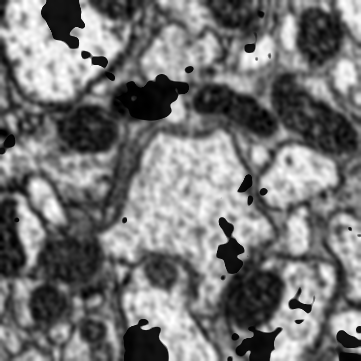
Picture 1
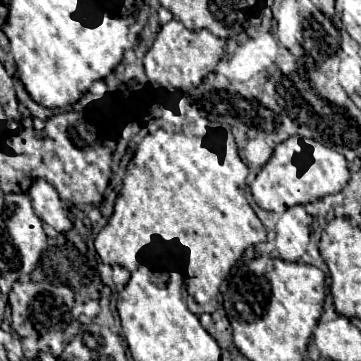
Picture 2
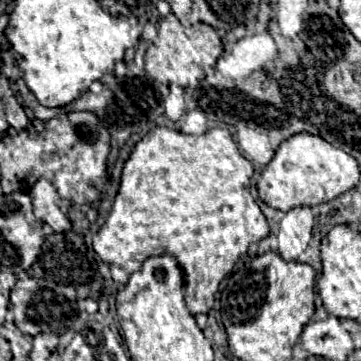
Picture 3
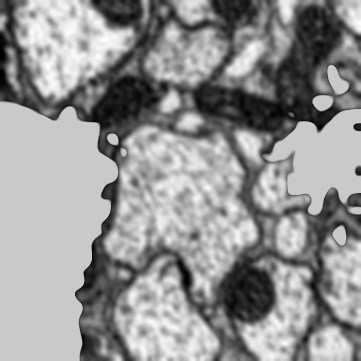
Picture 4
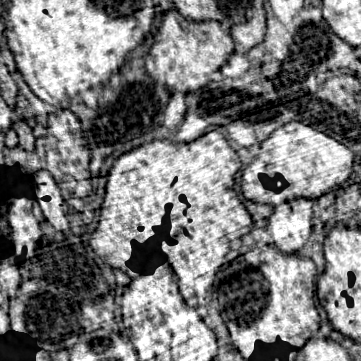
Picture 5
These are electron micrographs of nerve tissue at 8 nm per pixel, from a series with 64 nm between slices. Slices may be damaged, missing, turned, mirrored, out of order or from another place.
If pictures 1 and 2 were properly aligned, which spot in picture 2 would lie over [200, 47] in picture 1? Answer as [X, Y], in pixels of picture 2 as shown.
[199, 50]

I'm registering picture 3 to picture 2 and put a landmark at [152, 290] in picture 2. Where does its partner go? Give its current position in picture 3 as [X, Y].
[152, 291]

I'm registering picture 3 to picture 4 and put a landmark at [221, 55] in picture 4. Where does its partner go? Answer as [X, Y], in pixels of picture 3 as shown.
[215, 50]

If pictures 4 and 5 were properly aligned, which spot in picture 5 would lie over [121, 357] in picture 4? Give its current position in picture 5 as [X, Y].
[132, 359]

